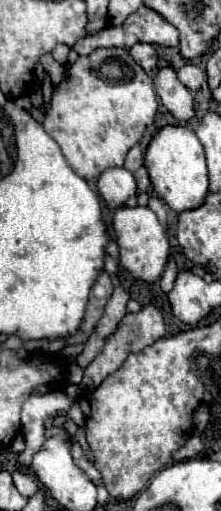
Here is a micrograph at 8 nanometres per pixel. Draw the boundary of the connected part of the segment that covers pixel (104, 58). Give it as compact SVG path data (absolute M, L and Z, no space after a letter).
M99 48L89 56L77 58L77 62L67 72L65 82L55 88L51 108L45 110L43 128L59 144L63 156L77 172L77 176L95 182L103 170L123 166L127 150L139 142L145 128L153 124L155 114L157 96L153 90L153 80L145 74L145 70L129 56L125 48Z

